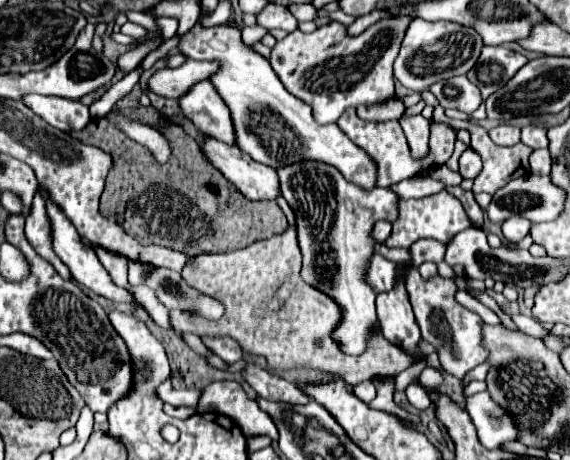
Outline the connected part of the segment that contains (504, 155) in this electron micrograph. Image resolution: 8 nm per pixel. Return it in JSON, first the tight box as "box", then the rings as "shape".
{"box":[432,105,532,195],"shape":[[[437,105],[434,108],[432,120],[446,123],[451,127],[456,127],[456,129],[466,129],[466,131],[470,133],[470,137],[472,137],[470,147],[482,157],[482,163],[484,163],[480,175],[474,179],[474,187],[472,187],[474,193],[490,193],[490,195],[494,195],[494,193],[496,193],[498,189],[502,189],[508,181],[512,181],[512,179],[516,179],[516,177],[522,177],[522,175],[526,175],[526,173],[530,171],[530,167],[528,167],[528,157],[530,157],[532,149],[530,149],[528,145],[518,143],[518,145],[512,145],[512,147],[498,147],[498,145],[488,137],[488,131],[486,131],[484,127],[480,127],[478,123],[472,123],[472,121],[457,121],[448,118],[445,115],[445,109],[441,105]]]}

